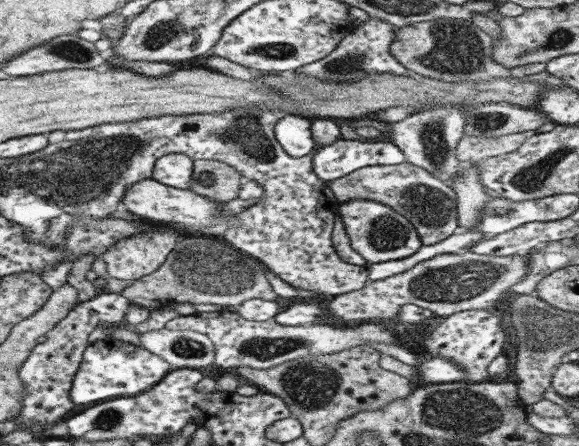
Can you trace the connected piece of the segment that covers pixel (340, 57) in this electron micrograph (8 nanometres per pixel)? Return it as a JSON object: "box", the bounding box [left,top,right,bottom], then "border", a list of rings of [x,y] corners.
{"box":[295,18,412,83],"border":[[[370,18],[365,24],[350,32],[334,49],[331,54],[317,62],[295,70],[297,76],[320,78],[326,83],[361,80],[371,74],[393,74],[393,76],[412,76],[401,63],[389,52],[391,43],[395,40],[396,27],[380,18]]]}

